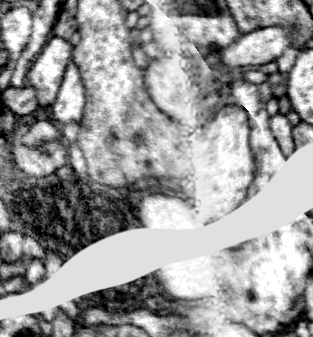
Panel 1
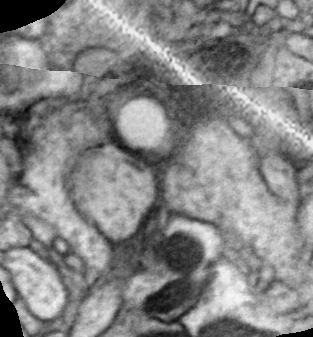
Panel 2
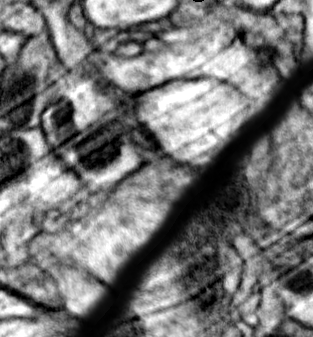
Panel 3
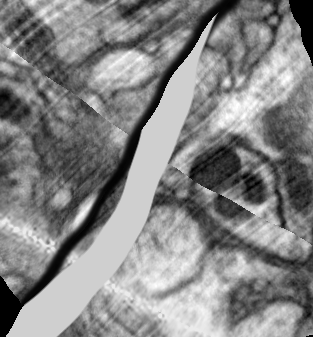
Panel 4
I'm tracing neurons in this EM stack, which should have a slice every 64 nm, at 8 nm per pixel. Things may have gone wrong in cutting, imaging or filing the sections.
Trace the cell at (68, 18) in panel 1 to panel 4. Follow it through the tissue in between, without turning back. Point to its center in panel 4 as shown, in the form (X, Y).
(247, 5)

